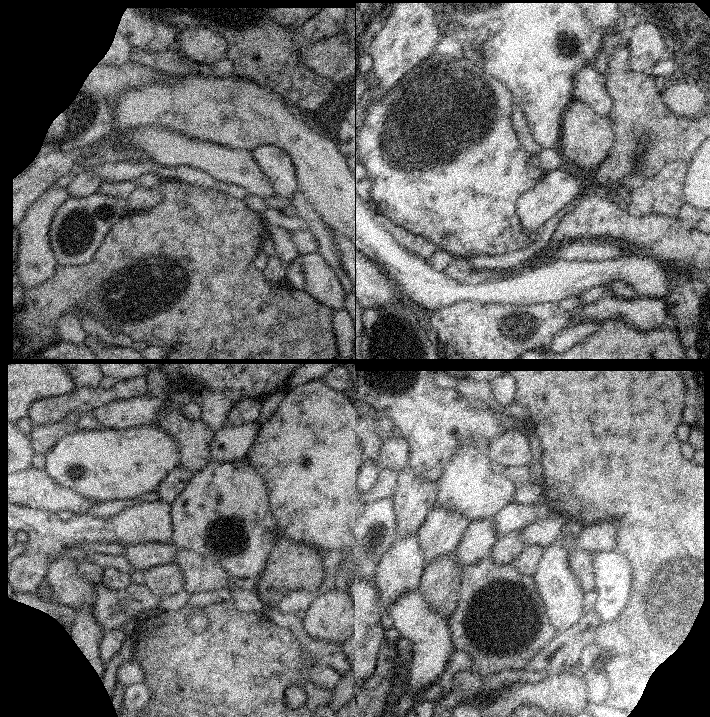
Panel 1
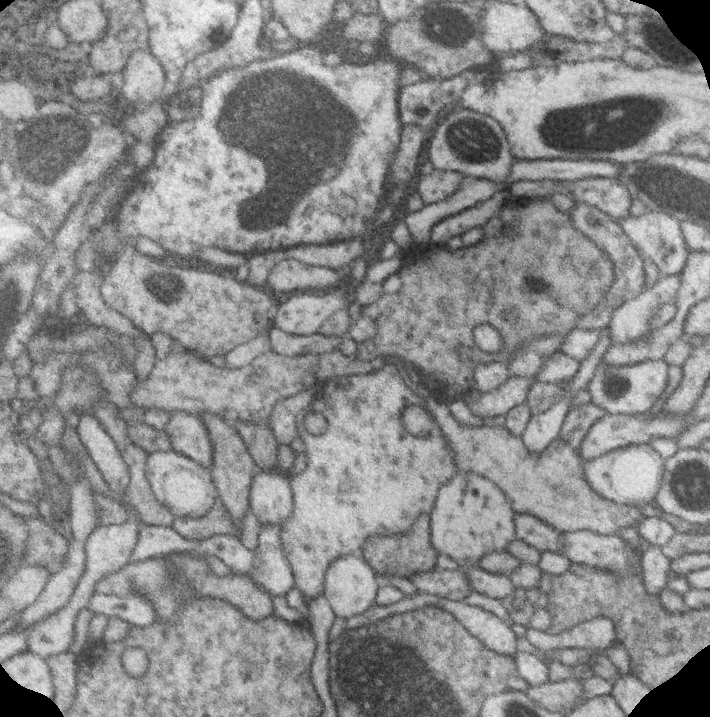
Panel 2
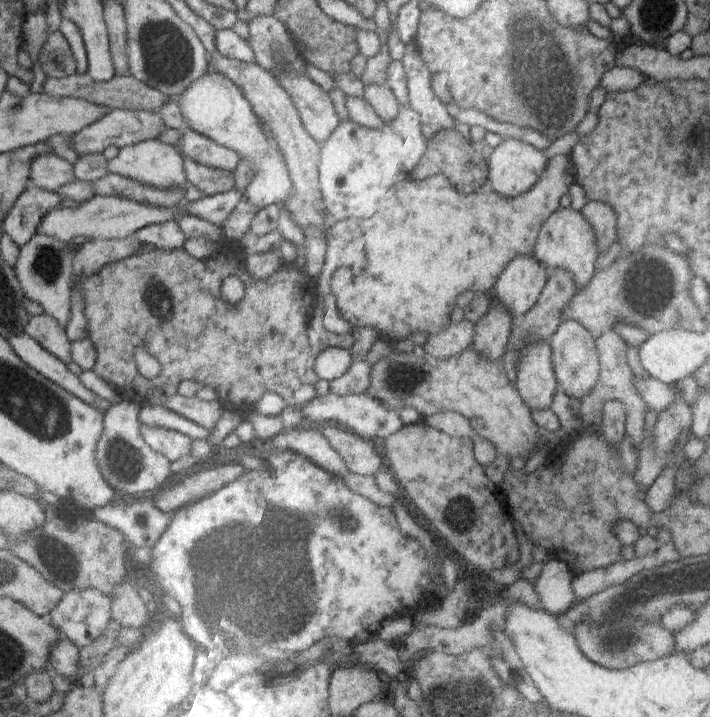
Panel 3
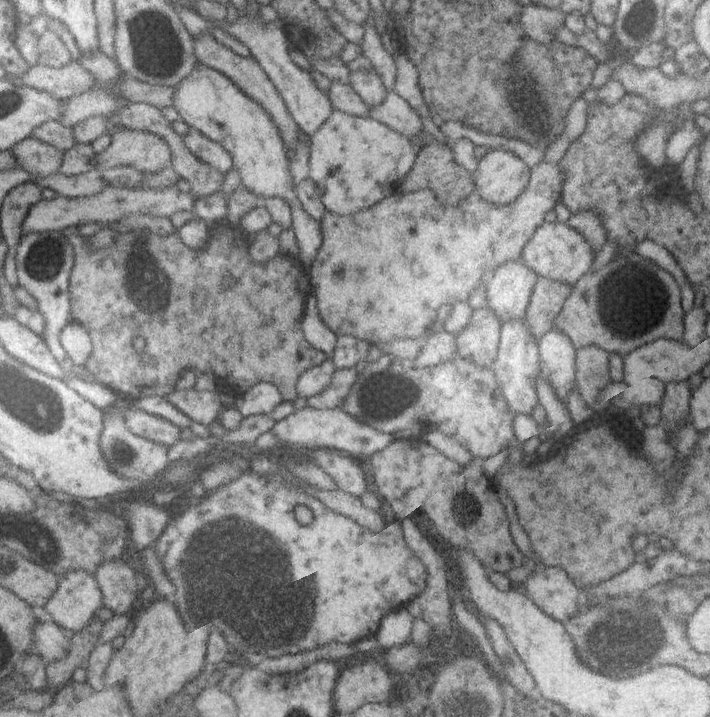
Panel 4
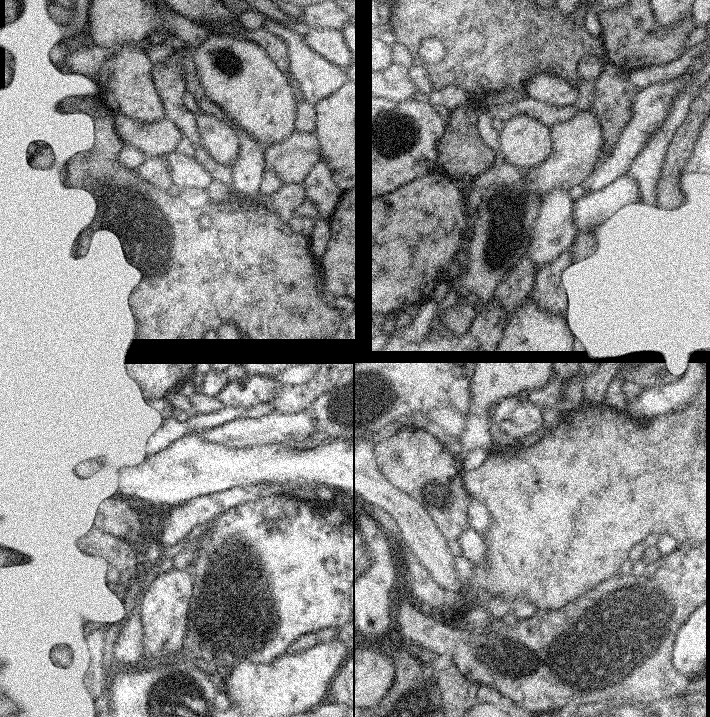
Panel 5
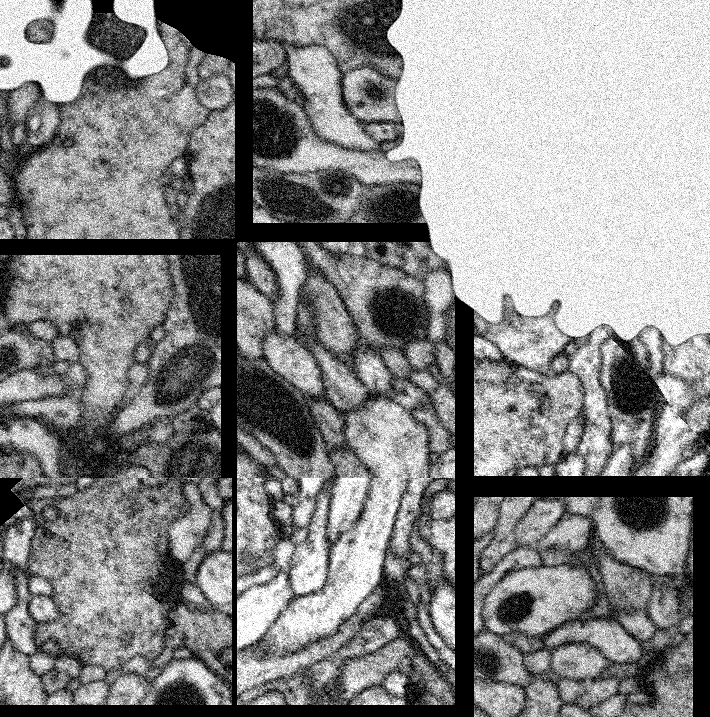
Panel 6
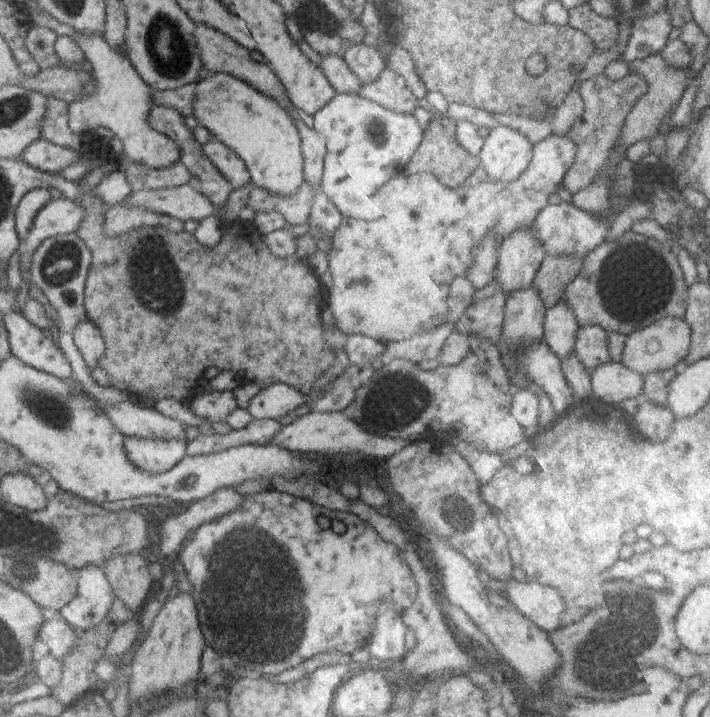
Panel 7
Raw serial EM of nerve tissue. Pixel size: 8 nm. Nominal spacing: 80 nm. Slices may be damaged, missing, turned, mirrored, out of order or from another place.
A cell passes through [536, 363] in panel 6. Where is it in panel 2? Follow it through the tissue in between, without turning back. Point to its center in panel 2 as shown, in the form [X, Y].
[365, 474]

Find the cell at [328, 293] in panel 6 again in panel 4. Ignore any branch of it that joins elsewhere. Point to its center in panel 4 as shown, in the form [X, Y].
[549, 298]

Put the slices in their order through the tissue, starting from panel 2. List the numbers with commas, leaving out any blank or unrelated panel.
2, 3, 4, 7, 1, 5, 6

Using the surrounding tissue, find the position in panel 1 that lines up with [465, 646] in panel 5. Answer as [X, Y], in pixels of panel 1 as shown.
[635, 239]

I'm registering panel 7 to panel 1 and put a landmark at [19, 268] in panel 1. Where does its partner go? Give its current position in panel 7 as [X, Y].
[44, 196]

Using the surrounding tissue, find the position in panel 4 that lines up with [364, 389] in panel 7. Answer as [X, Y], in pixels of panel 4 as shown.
[348, 385]

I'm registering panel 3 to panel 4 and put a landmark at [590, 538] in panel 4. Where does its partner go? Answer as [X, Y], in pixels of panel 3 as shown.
[585, 532]

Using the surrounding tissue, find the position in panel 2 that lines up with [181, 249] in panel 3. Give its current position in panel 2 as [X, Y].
[563, 344]

